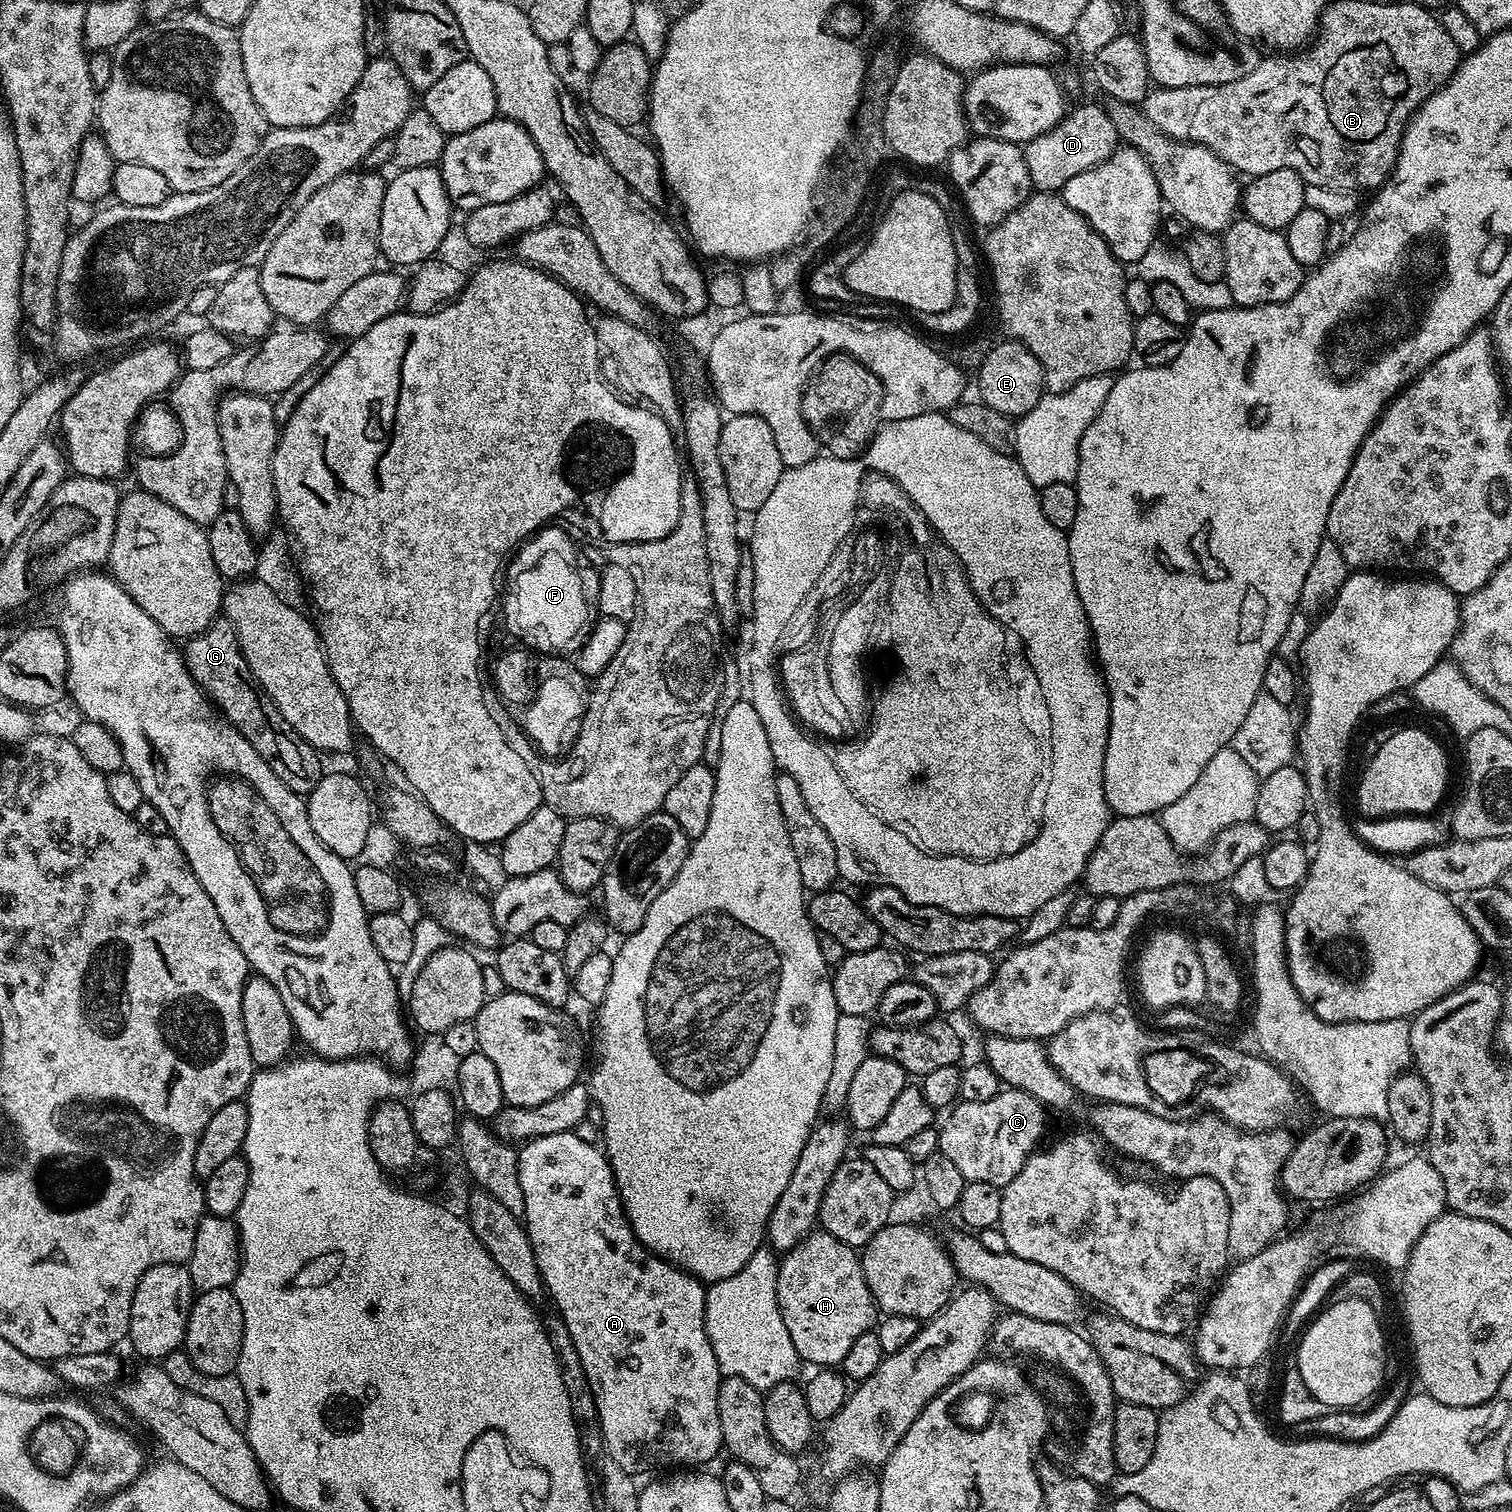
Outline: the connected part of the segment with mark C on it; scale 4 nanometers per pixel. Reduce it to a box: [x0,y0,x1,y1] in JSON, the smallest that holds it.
[938,1087,1045,1188]

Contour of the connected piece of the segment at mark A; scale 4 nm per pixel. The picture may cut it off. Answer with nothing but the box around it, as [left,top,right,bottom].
[518,1132,724,1474]

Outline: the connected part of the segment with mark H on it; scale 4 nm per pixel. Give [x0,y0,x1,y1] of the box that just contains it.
[776,1230,878,1370]

